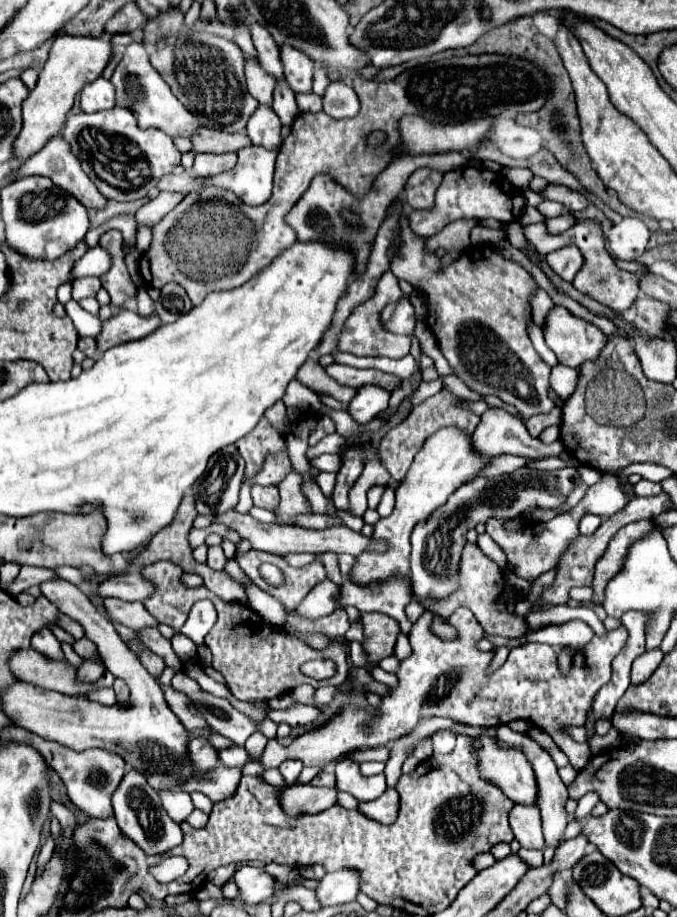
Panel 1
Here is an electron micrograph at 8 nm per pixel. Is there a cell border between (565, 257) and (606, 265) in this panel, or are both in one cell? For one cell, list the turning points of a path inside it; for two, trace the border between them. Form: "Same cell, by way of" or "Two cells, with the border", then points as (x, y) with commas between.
Two cells, with the border (545, 256), (564, 246), (577, 246), (582, 253), (583, 264), (580, 271), (576, 274), (573, 283)

